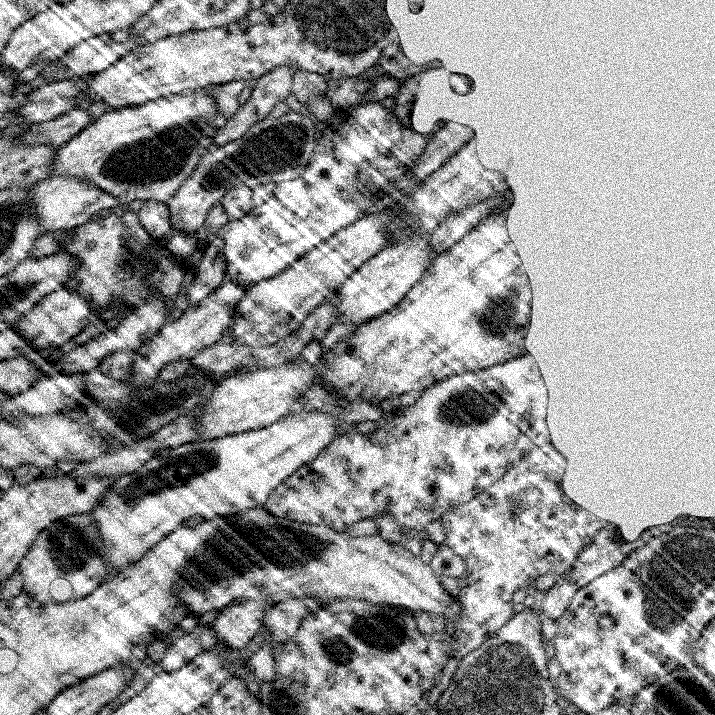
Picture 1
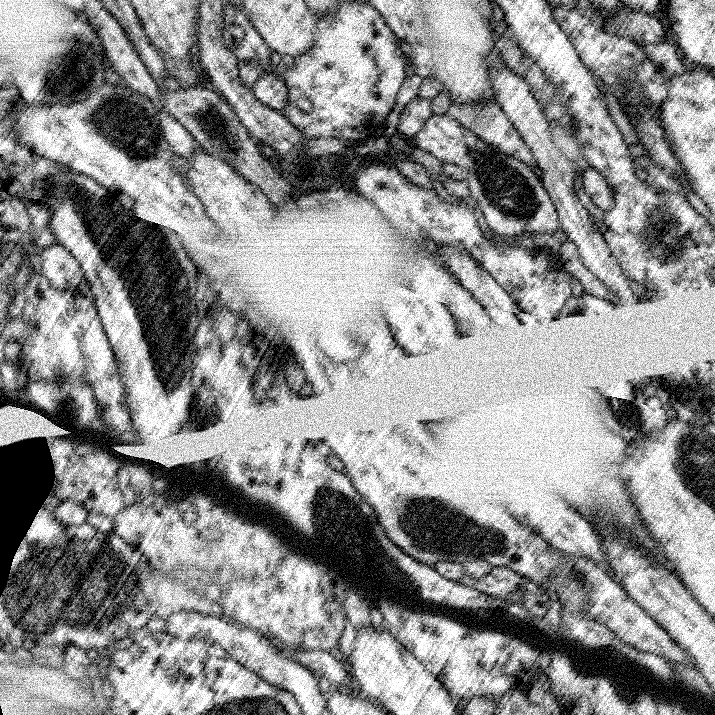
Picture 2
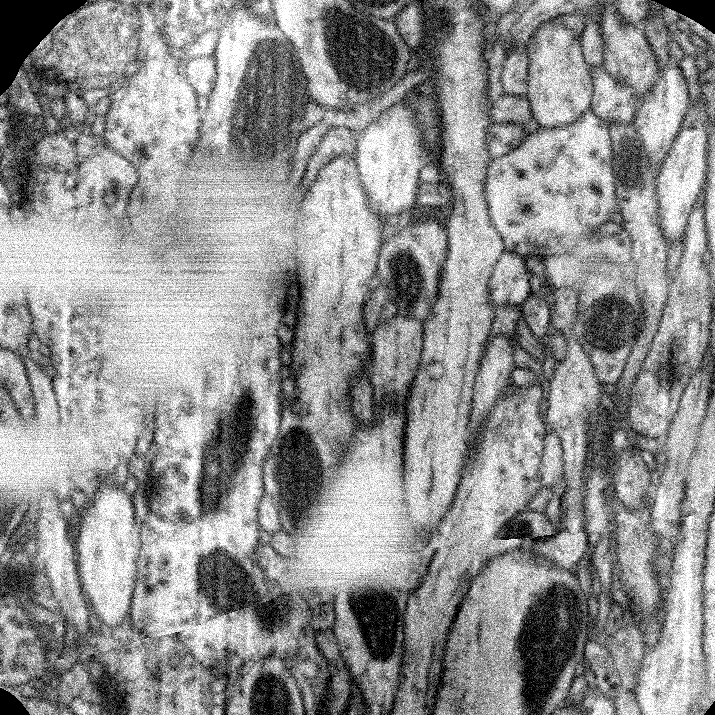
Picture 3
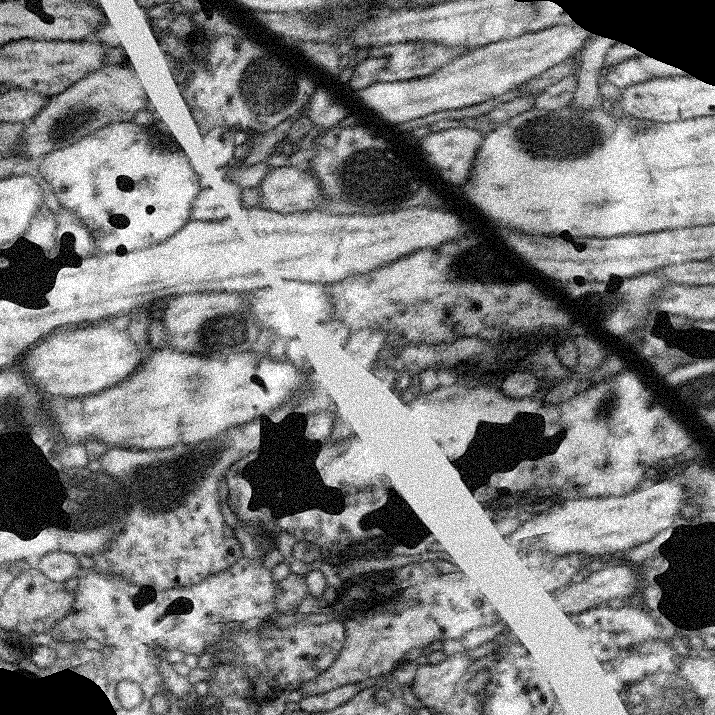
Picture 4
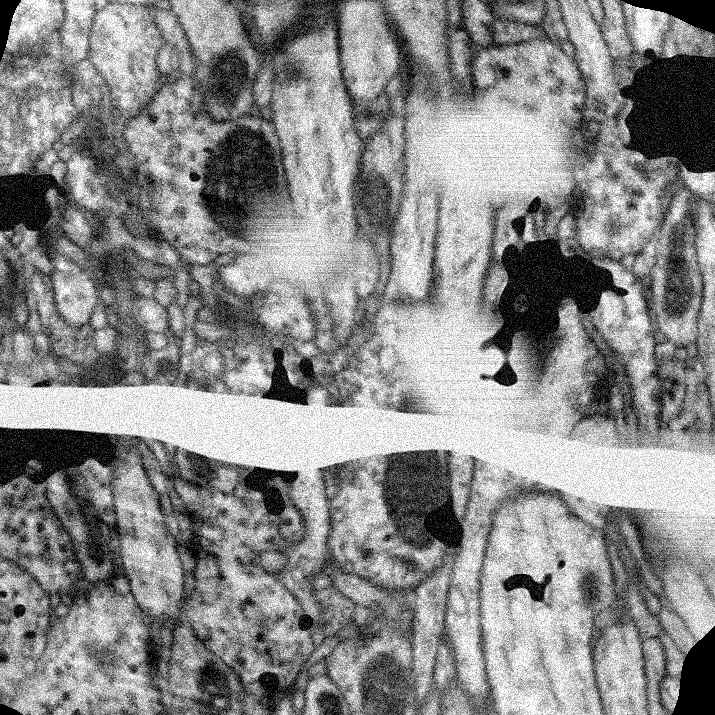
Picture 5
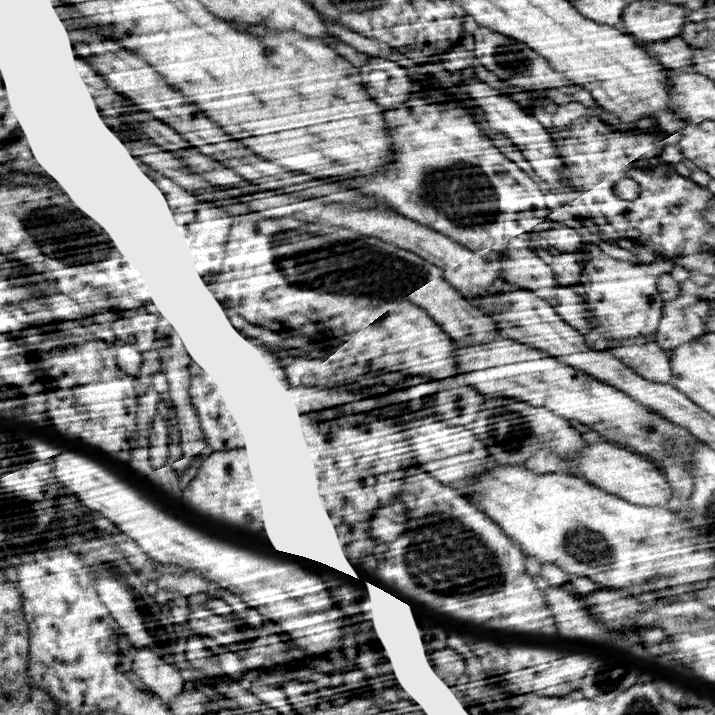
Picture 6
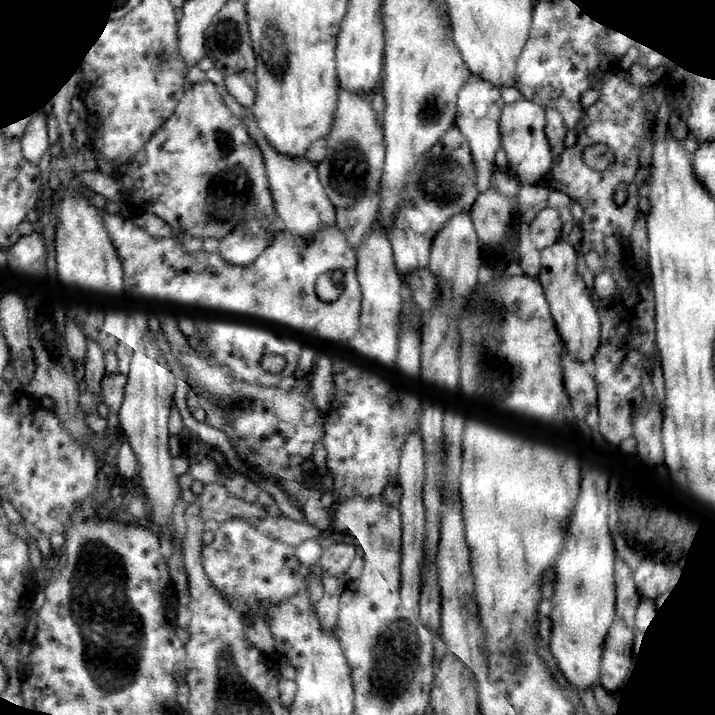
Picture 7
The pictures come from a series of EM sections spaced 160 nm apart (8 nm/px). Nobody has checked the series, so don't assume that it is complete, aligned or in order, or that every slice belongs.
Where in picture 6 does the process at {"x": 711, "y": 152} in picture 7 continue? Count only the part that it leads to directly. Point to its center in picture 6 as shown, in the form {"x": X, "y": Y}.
{"x": 697, "y": 101}

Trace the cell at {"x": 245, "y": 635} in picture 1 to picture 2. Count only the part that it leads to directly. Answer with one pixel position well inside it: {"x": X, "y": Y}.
{"x": 61, "y": 270}

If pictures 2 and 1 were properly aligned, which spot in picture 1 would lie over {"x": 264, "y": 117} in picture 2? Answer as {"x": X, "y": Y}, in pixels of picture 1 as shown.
{"x": 124, "y": 370}

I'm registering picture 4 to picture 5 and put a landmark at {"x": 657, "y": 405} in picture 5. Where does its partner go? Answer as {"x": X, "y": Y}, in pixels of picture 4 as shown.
{"x": 408, "y": 89}

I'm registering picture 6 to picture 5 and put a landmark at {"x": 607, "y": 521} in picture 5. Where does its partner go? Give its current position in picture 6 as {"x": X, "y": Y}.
{"x": 361, "y": 53}

